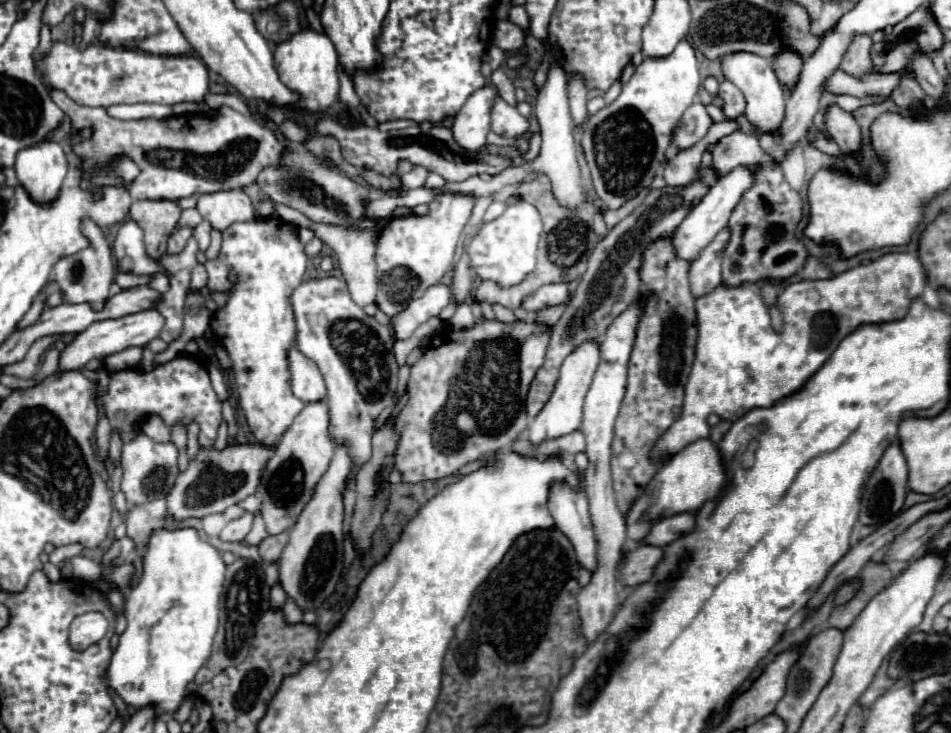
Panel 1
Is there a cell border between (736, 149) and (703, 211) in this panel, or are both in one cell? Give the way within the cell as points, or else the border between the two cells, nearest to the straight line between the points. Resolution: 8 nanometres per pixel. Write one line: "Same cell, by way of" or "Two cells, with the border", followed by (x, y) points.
Two cells, with the border (719, 179), (727, 176), (732, 170), (740, 166), (748, 169), (749, 173), (752, 173), (753, 178)

